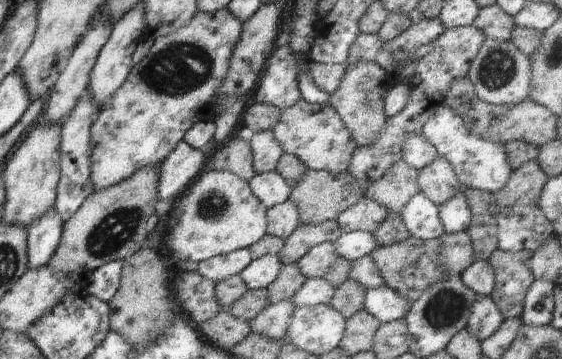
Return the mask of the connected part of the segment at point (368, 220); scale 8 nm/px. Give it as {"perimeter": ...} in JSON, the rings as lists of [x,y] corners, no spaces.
{"perimeter":[[[363,197],[362,201],[341,213],[335,221],[339,225],[342,234],[362,230],[374,235],[388,213],[375,201]]]}

